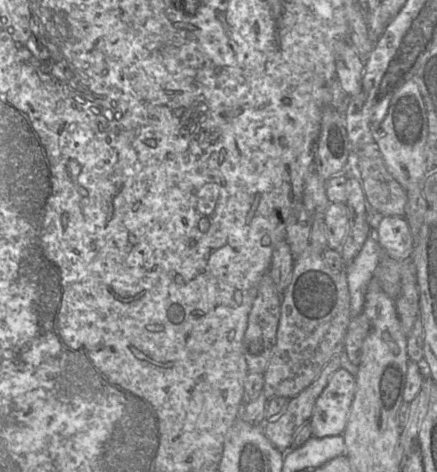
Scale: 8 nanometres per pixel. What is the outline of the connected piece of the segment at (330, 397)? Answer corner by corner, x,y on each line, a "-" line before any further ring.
344,368
335,371
319,396
310,419
312,436
343,435
356,392
356,377

